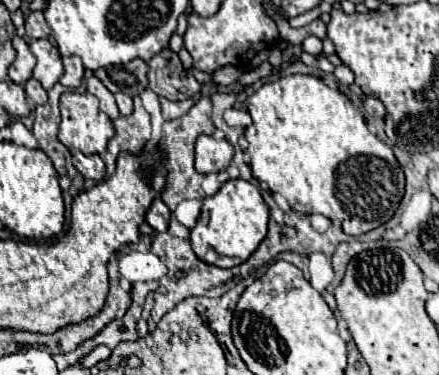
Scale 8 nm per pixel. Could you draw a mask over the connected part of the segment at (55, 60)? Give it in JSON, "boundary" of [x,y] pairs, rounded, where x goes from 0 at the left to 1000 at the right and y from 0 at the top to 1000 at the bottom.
{"boundary":[[[68,107],[68,133],[82,149],[77,208],[96,224],[100,240],[114,240],[146,197],[137,139],[114,107]]]}

